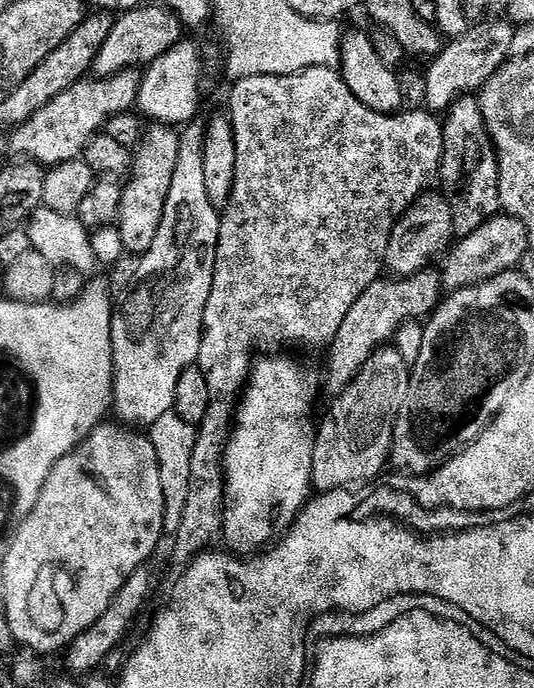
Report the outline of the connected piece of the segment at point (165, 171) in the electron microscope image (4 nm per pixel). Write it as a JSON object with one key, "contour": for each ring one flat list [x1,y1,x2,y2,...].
{"contour":[[153,125,144,142,133,155,132,178,123,185,122,206,118,227,122,234,125,253,143,254,154,246,158,228,162,226,162,214,166,210,166,198,170,194,170,182,174,182,174,169,178,162,179,131,171,125]]}

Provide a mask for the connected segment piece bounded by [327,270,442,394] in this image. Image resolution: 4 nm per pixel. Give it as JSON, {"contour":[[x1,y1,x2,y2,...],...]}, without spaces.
{"contour":[[425,270,403,278,381,278,374,281,350,306,342,326,333,338,328,352,328,388,332,394,344,391,346,385,380,348,395,341,396,332,408,320,419,321,436,311,442,299,442,276,439,271]]}

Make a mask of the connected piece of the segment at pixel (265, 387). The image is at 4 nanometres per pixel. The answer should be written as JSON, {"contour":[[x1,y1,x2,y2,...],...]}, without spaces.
{"contour":[[268,354,255,361,252,371,248,374,248,382,244,385,244,391,236,406,234,417,234,427,231,436,228,437,228,444,224,447,224,527,222,529,222,540,229,544,231,551,237,557,248,558,253,554,260,554,269,546,277,543,280,537,296,523,298,514,302,511,313,495,312,467,314,466,314,446,316,445,316,433,318,431,315,423,308,421,308,415,312,412,312,407,316,404,316,392,312,389,312,380,308,377,308,372,296,360,291,360,288,356,276,356,280,354]]}

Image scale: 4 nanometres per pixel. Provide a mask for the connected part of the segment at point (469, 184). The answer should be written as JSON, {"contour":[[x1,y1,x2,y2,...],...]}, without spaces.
{"contour":[[475,95,459,96,449,106,447,112,443,113,442,123,444,126,444,157,440,163,438,180,439,183,444,183,442,192,443,195,448,197,450,202,453,233,457,237,469,236,471,232,478,230,478,226,482,226,490,217,497,215,501,211,500,171,498,170,496,148,492,144,490,134,486,130,486,122,482,118,480,102]]}

